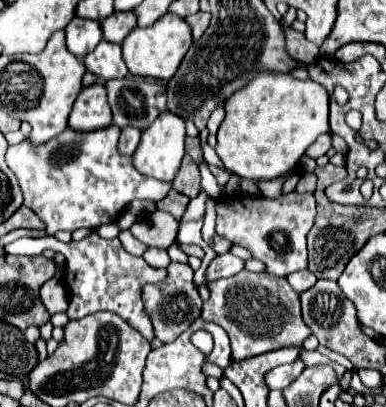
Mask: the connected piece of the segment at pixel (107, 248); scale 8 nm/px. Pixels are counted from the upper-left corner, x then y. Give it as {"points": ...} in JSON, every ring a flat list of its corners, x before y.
{"points":[[90,232,88,238,80,242,60,242,54,236,42,236,42,238,30,238,30,250,56,250,64,254,66,258,66,276,64,284,70,292,70,306,68,306,68,318,82,318,100,310,110,310,118,316,122,316,130,326,140,330,140,334,146,340,154,338,150,320,146,318,144,306,142,306,142,286,148,282,162,282,166,278,166,270,152,268,144,262,144,258,136,258,128,254,120,240,104,240,96,232]]}

